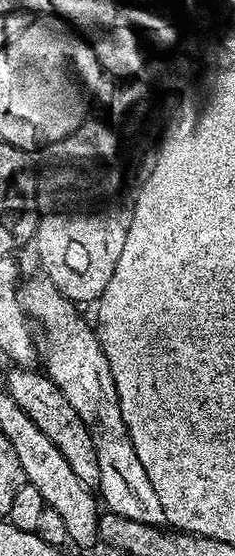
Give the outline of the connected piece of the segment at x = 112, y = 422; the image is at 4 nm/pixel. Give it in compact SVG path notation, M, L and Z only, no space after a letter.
M35 271L32 277L24 276L19 286L19 302L23 312L43 334L37 337L37 353L41 358L42 368L47 378L69 399L69 407L77 411L81 423L89 431L93 439L93 451L97 451L97 471L99 472L98 496L102 504L110 512L131 519L133 523L162 526L165 522L165 511L161 511L161 499L157 499L157 491L153 491L153 483L149 483L149 475L145 475L145 467L141 467L141 459L137 459L137 451L133 451L133 439L129 439L129 431L121 419L121 403L117 399L117 387L113 383L113 371L109 371L109 359L105 359L105 351L99 342L98 332L79 314L80 306L67 300L57 287L53 287L53 279L49 279L42 271Z

